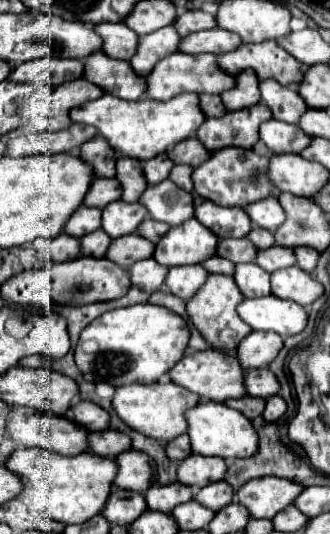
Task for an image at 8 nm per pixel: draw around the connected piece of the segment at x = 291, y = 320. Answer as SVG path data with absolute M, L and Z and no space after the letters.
M274 295L260 299L244 299L236 307L238 315L254 331L274 331L280 337L290 337L306 327L306 311L294 301L284 301Z

